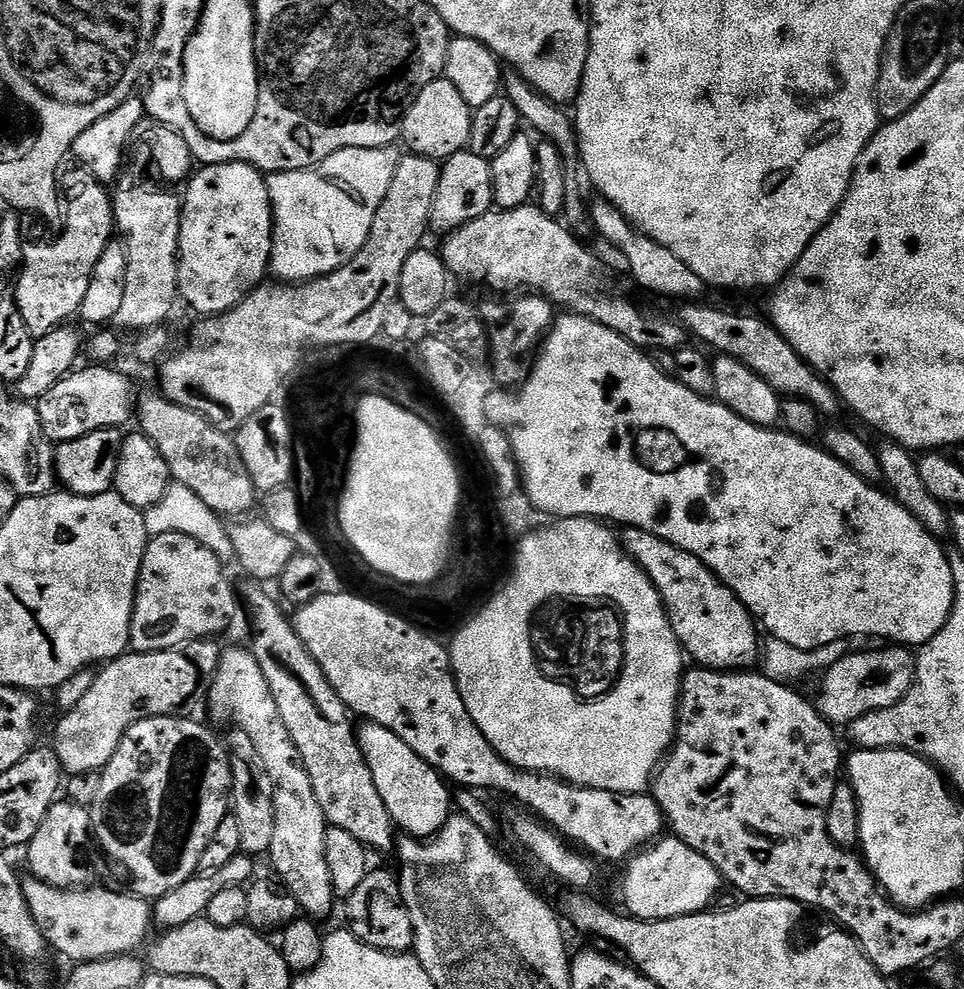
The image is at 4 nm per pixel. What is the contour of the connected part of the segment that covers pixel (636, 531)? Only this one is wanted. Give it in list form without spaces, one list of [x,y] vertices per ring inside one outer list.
[[[625,527],[618,539],[624,551],[660,591],[680,647],[691,659],[692,656],[696,659],[693,661],[699,667],[712,668],[715,672],[738,672],[751,669],[755,665],[752,663],[761,659],[762,636],[752,613],[694,554],[641,528]]]

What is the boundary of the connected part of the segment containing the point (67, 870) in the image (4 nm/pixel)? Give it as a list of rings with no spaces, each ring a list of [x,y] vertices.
[[[67,798],[57,799],[50,806],[46,818],[42,818],[42,826],[38,826],[38,834],[26,845],[28,852],[28,868],[33,877],[55,888],[80,890],[85,884],[80,881],[81,861],[76,861],[76,848],[83,846],[92,836],[91,811],[72,803]]]

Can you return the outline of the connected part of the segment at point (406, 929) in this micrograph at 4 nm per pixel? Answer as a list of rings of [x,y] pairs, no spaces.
[[[370,870],[366,878],[362,878],[358,890],[346,897],[348,904],[348,920],[350,930],[359,940],[366,942],[366,946],[374,946],[374,950],[408,954],[414,948],[414,926],[410,914],[404,905],[400,893],[400,881],[388,872]]]

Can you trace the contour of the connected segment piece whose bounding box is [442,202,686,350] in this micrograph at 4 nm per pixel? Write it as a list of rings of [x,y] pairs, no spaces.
[[[532,202],[520,208],[493,210],[482,218],[474,218],[474,222],[466,222],[466,226],[447,233],[443,237],[442,259],[445,269],[464,284],[485,284],[492,292],[519,293],[521,290],[531,290],[543,296],[557,309],[567,310],[574,316],[585,316],[614,330],[638,349],[677,350],[685,347],[686,333],[681,324],[675,319],[663,320],[656,312],[643,312],[630,297],[623,296],[616,289],[615,274],[594,253],[587,252],[567,230],[569,231],[559,219],[547,216]]]

